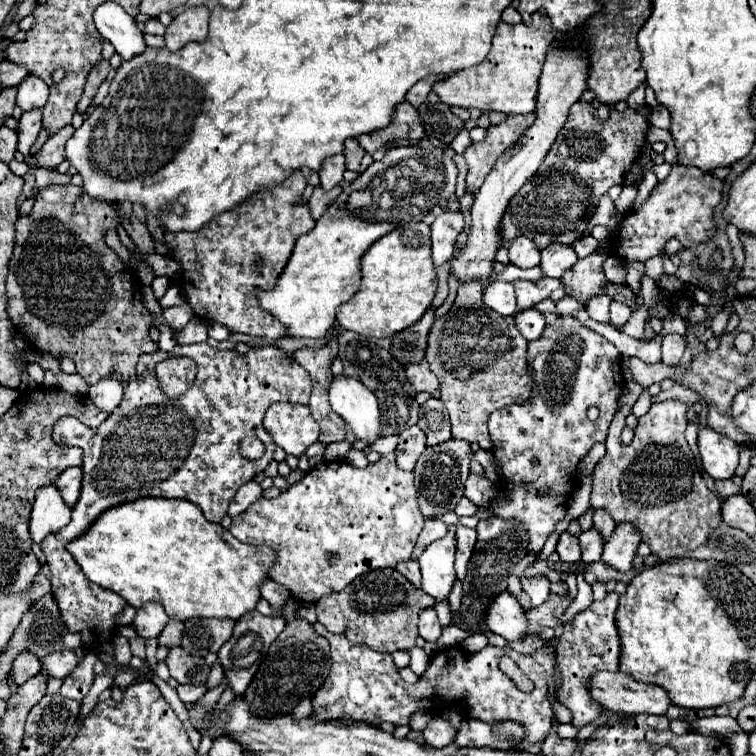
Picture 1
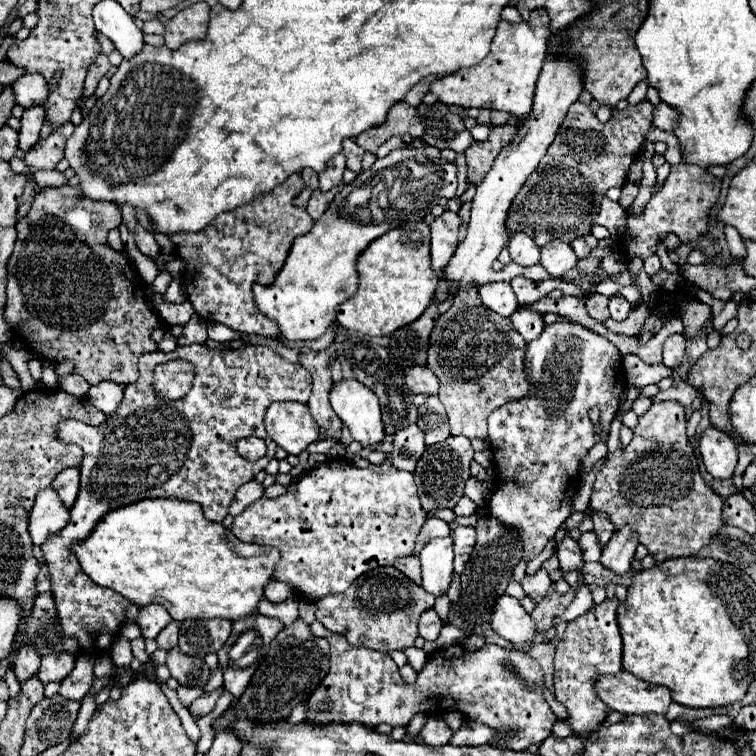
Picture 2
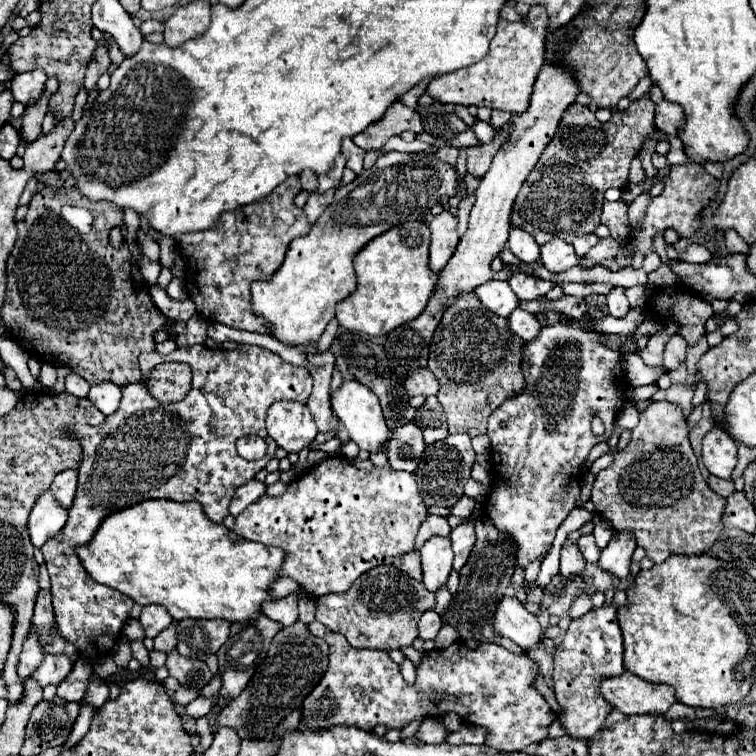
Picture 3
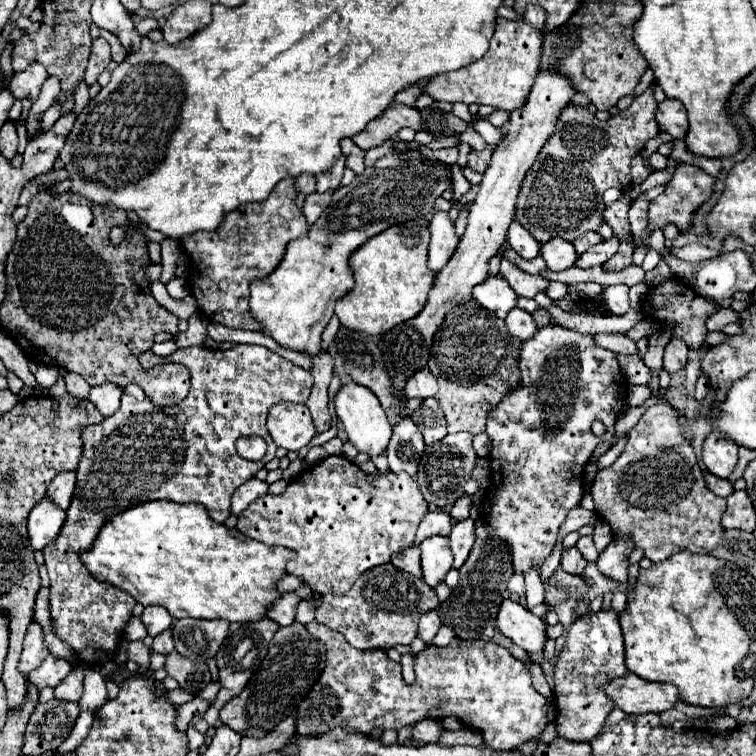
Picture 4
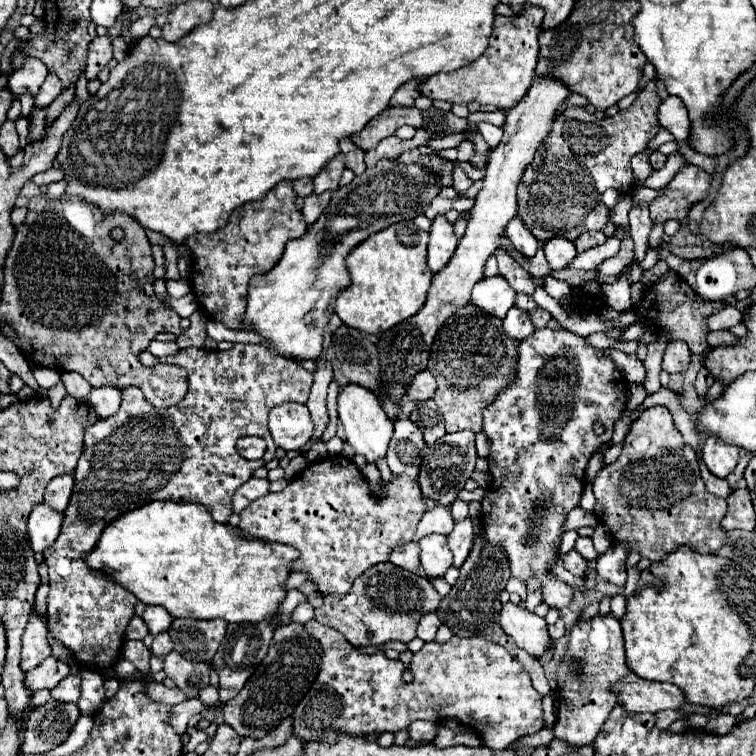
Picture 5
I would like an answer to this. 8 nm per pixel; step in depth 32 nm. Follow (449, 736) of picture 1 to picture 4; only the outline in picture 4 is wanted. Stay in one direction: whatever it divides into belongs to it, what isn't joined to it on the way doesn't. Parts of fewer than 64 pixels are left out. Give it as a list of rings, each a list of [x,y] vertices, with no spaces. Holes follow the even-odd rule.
[[[422,720],[416,722],[412,728],[412,738],[418,742],[436,742],[440,738],[440,722],[436,720]]]

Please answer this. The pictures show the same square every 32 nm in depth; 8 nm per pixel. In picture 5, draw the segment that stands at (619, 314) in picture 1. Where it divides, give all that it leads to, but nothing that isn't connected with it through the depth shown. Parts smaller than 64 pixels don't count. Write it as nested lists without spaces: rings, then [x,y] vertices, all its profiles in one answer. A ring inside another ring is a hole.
[[[626,266],[622,272],[620,272],[620,278],[612,284],[604,284],[602,286],[602,296],[606,298],[606,302],[622,312],[626,310],[632,302],[630,302],[630,282],[628,282],[628,272],[630,272],[630,266]]]

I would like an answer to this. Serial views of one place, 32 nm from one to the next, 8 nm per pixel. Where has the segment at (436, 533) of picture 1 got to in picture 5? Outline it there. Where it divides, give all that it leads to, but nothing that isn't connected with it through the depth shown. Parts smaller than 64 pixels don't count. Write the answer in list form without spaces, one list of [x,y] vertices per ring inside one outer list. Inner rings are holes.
[[[436,504],[432,510],[424,512],[424,516],[420,518],[418,530],[414,534],[414,540],[418,542],[422,536],[428,536],[432,532],[436,532],[436,534],[450,534],[452,528],[454,528],[454,520],[452,520],[450,506]]]

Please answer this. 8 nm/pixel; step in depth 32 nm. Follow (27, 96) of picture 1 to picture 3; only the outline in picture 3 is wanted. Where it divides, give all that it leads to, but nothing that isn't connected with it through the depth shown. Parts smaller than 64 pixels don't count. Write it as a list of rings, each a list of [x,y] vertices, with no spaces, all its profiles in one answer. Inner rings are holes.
[[[34,68],[30,72],[22,72],[16,74],[10,82],[10,90],[14,94],[14,98],[22,104],[34,104],[42,90],[44,90],[44,82],[48,80],[48,76],[44,76],[42,68]]]

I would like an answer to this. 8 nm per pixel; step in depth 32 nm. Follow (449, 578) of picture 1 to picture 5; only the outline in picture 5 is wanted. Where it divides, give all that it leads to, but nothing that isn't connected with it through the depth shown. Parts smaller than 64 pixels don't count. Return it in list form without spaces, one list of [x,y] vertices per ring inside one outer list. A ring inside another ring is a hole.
[[[432,534],[424,536],[420,542],[420,562],[426,570],[426,578],[444,576],[448,566],[452,564],[452,552],[448,550],[446,536]]]

